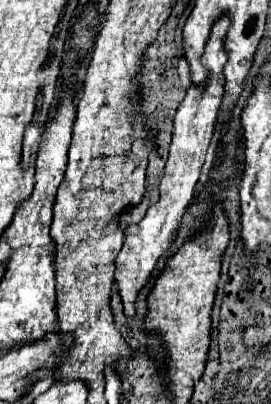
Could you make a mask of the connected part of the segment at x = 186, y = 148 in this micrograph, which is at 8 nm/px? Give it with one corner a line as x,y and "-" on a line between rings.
224,16
220,18
210,34
210,40
206,44
202,62
208,66
208,82
206,86
198,88
198,86
190,86
184,102
180,104
176,118
174,118
174,134
172,134
172,144
170,144
170,154
168,154
168,162
166,162
166,176
160,180
160,200
148,208
146,216
140,220
138,230
134,234
126,236
126,242
122,246
122,252
118,254
116,260
116,288
122,296
124,302
124,312
128,314
128,318
134,318
136,314
136,298
140,294
140,290
148,284
160,256
170,248
172,240
176,238
176,232
180,228
182,216
186,214
192,198
194,198
194,186
200,178
204,160
206,160
206,152
214,134
214,126
216,126
216,116
218,116
218,108
222,104
224,98
224,64
228,60
228,54
224,50
224,36
230,28
230,20

